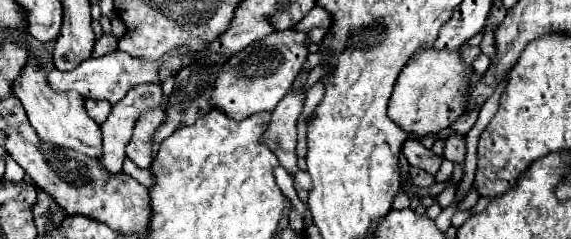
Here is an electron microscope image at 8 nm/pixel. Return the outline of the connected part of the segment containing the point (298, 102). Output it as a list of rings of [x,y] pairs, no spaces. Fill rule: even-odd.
[[[303,90],[289,92],[277,108],[271,112],[271,122],[261,136],[261,142],[271,148],[271,152],[279,158],[279,164],[293,176],[297,172],[297,156],[295,156],[295,144],[297,144],[297,118],[301,114],[305,102]]]

